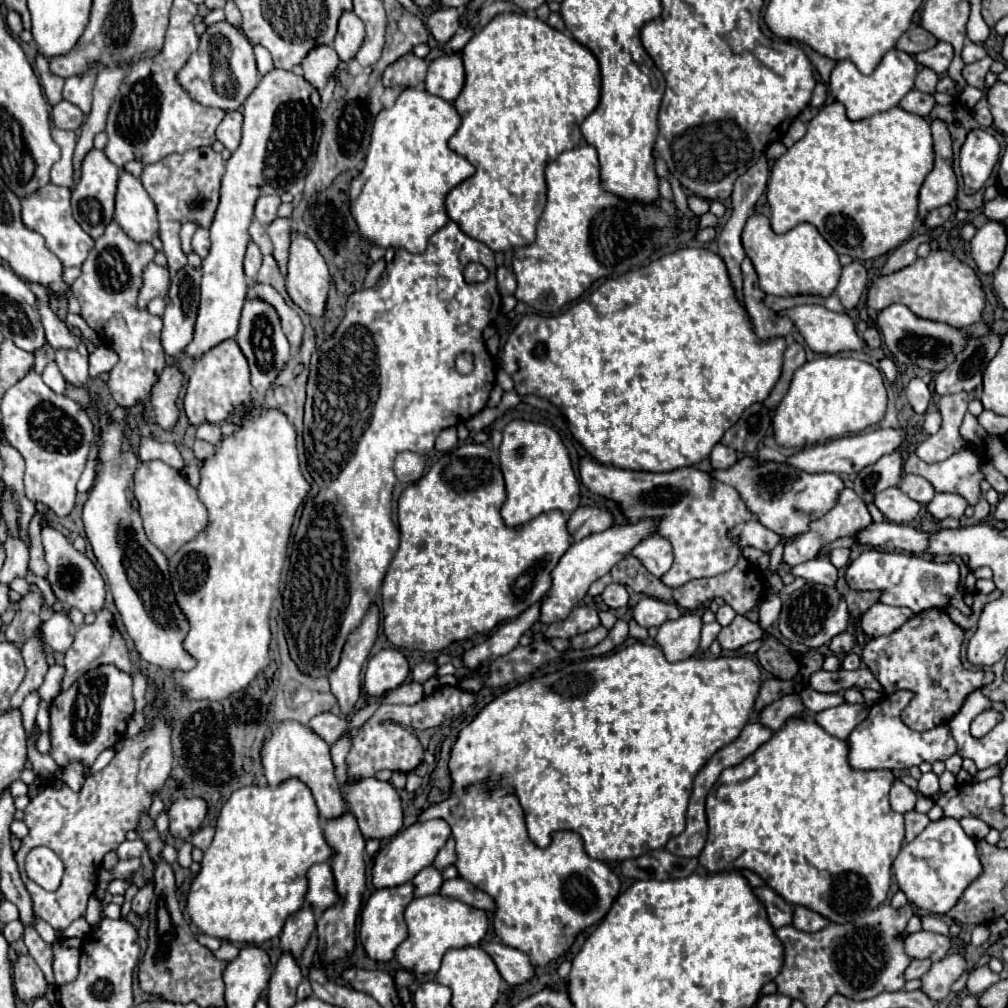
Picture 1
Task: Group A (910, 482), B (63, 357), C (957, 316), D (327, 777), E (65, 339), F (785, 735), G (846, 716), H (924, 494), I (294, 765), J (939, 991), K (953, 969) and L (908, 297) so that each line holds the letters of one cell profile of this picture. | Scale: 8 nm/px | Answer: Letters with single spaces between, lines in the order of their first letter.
A H
B
C L
D I
E
F
G
J K

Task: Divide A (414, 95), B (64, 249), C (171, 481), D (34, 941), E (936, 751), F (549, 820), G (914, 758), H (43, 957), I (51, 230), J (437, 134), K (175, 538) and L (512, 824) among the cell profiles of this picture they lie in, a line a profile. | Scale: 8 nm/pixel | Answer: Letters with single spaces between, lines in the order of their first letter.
A J
B I
C K
D H
E G
F
L

